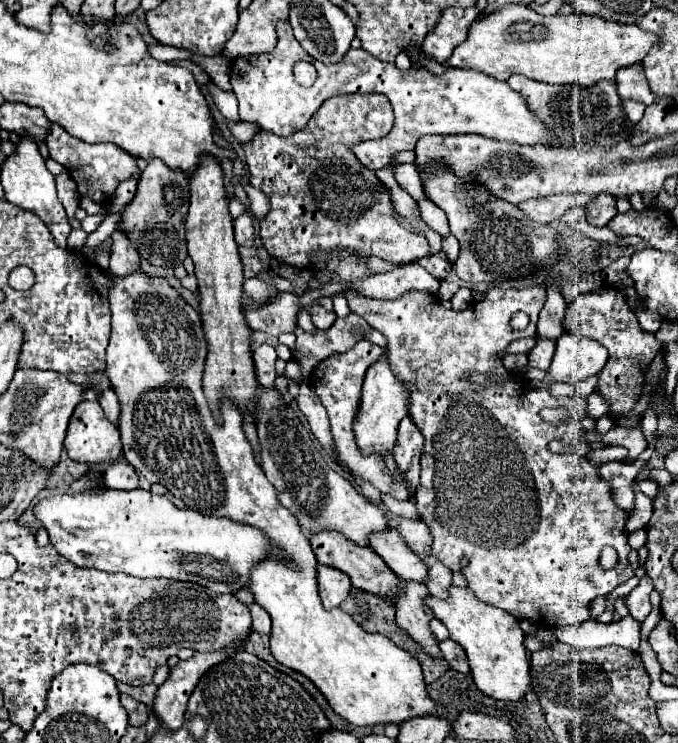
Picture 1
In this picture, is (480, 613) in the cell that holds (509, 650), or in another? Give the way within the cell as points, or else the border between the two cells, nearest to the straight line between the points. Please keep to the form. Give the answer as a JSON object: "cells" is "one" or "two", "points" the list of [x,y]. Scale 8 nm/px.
{"cells":"one","points":[[484,638]]}

